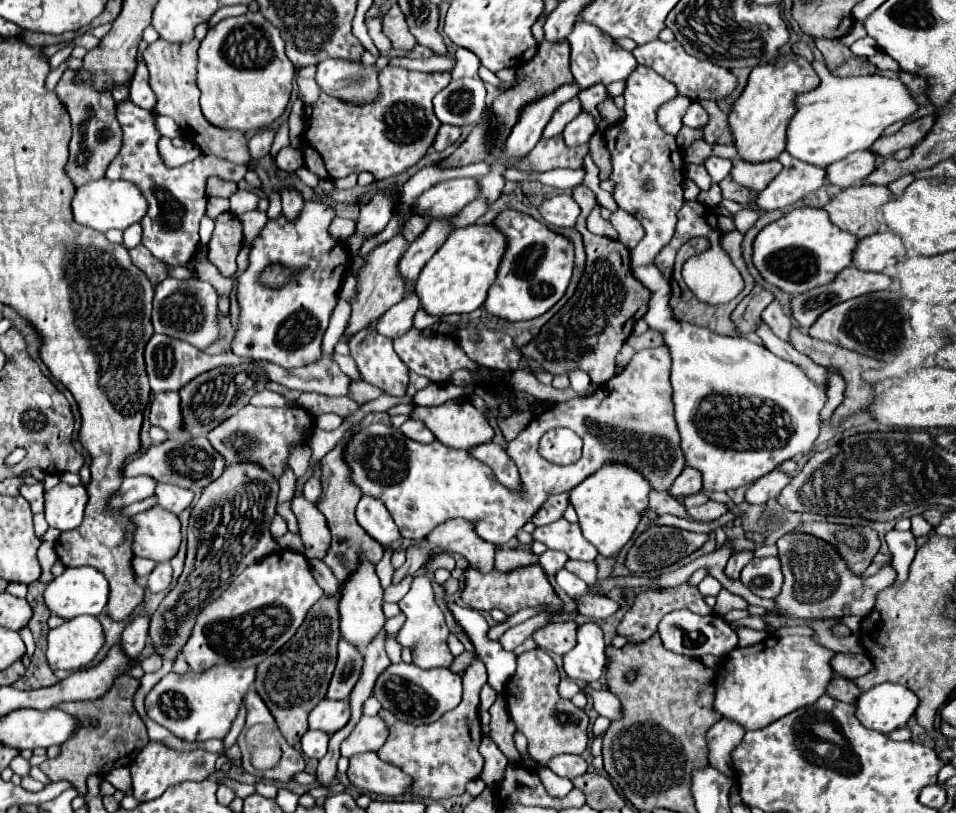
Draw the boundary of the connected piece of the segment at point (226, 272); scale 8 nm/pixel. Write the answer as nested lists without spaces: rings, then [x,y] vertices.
[[[231,212],[221,214],[215,220],[213,238],[209,242],[209,260],[227,278],[237,270],[235,260],[237,260],[237,254],[241,250],[241,240],[243,240],[241,220]]]

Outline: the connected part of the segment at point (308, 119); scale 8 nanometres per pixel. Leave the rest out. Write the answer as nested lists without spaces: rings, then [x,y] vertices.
[[[385,66],[381,70],[381,98],[371,106],[355,108],[343,104],[337,98],[331,98],[329,94],[323,94],[323,90],[315,86],[315,80],[305,80],[301,76],[295,78],[299,84],[299,96],[303,98],[305,104],[303,132],[299,134],[299,150],[303,154],[303,166],[315,176],[319,176],[321,180],[337,180],[363,170],[371,172],[377,180],[385,180],[417,164],[431,148],[435,134],[441,126],[441,122],[433,114],[431,100],[439,90],[443,90],[451,82],[449,72],[417,72],[417,70],[407,70],[403,66]]]

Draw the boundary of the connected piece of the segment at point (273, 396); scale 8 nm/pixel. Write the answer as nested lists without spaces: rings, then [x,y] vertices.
[[[261,390],[251,398],[253,406],[275,406],[275,408],[285,408],[285,406],[297,406],[293,400],[287,400],[285,396],[271,392],[271,390]]]

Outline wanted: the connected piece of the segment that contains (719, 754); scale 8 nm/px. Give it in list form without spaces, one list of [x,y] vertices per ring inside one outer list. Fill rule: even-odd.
[[[721,718],[709,732],[707,732],[707,748],[709,748],[709,762],[719,772],[731,772],[731,752],[743,740],[745,730],[725,718]]]

